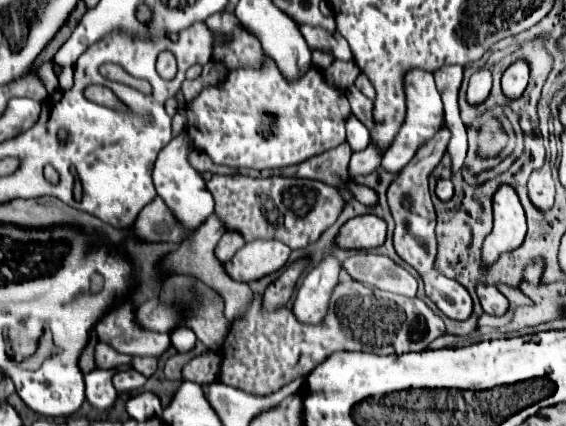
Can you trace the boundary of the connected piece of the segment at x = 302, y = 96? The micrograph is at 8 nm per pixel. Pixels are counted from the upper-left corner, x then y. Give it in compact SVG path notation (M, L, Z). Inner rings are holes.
M266 58L260 70L240 68L228 72L220 86L204 88L190 104L186 104L188 136L196 150L206 152L214 164L226 164L232 168L246 166L254 170L294 166L312 156L318 156L320 152L336 148L338 144L346 142L344 122L348 114L348 98L338 88L328 86L316 68L298 82L288 82L270 58Z

